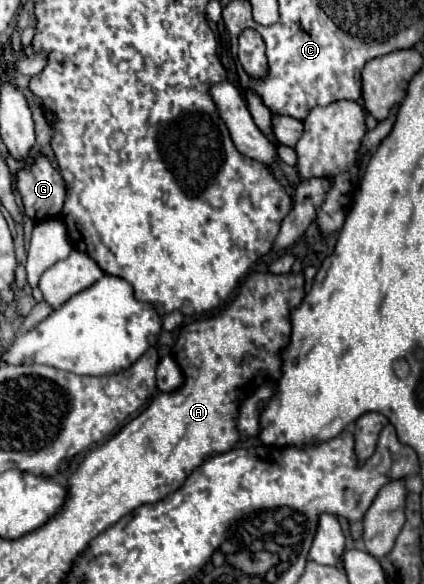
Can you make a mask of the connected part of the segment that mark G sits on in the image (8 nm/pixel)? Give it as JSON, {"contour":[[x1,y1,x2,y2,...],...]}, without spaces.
{"contour":[[38,154,32,162,16,170,16,190,22,196,26,216,34,222,58,218,68,194,60,170,44,154]]}

